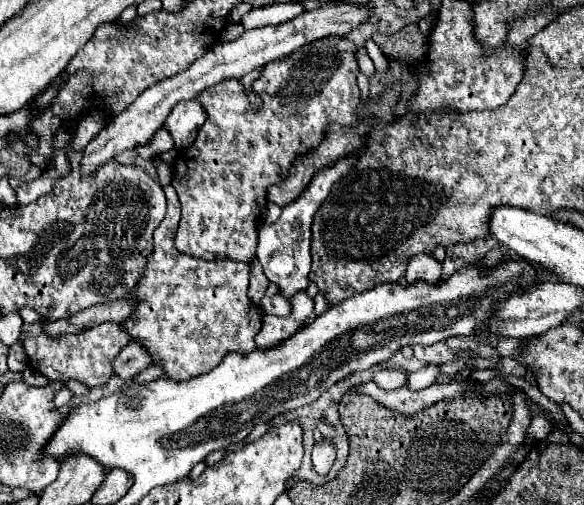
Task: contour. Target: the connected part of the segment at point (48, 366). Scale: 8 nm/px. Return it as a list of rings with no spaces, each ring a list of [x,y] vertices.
[[[101,323],[95,329],[85,329],[81,333],[69,335],[69,339],[59,341],[59,337],[51,337],[47,333],[39,337],[27,337],[23,341],[27,359],[31,371],[47,377],[49,381],[67,381],[67,379],[77,379],[85,383],[87,387],[103,387],[113,375],[113,361],[119,355],[119,351],[131,343],[131,335],[121,329],[121,323]]]

